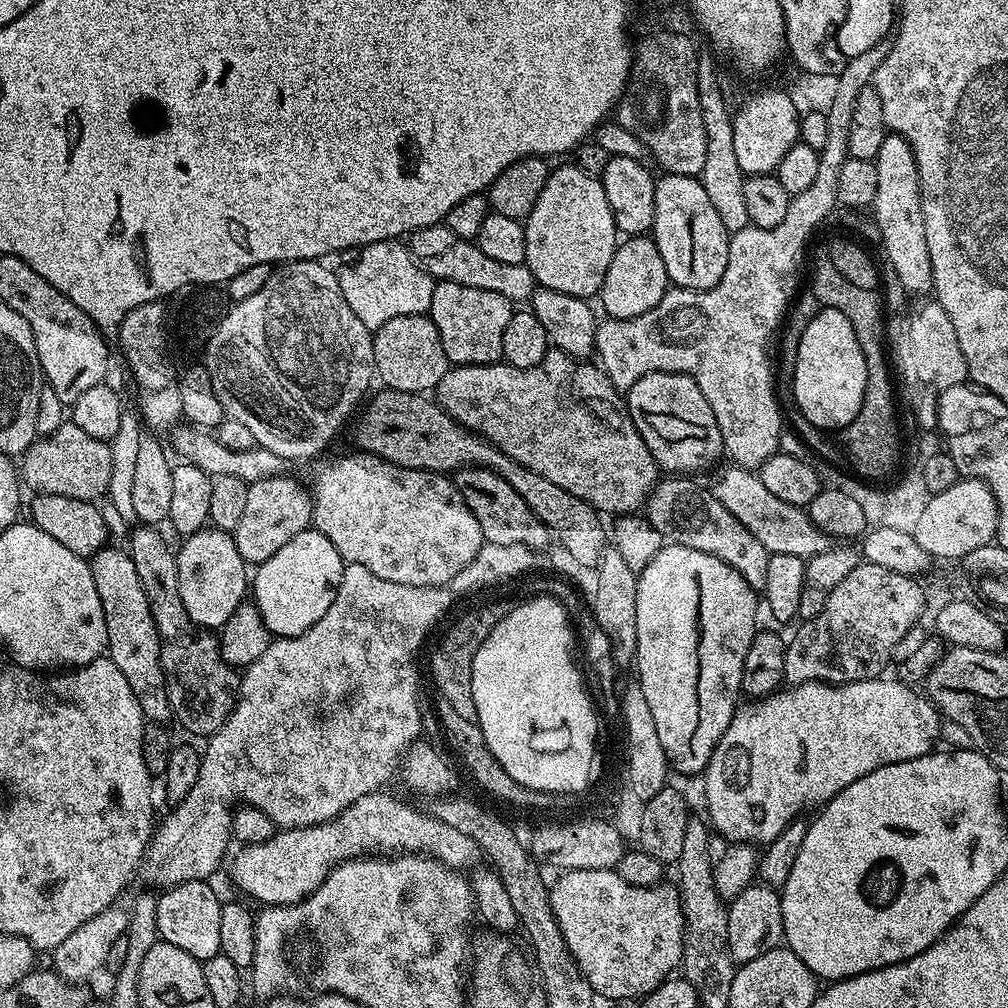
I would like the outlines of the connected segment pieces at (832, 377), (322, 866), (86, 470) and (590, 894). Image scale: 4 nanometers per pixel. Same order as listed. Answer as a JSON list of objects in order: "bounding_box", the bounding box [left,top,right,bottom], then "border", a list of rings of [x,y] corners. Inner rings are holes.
[{"bounding_box":[793,308,866,430],"border":[[[821,308],[802,332],[794,366],[793,394],[798,410],[818,428],[839,430],[854,422],[866,394],[866,363],[854,326],[838,310]]]},{"bounding_box":[232,790,478,906],"border":[[[388,790],[371,792],[366,794],[366,798],[358,798],[358,802],[354,802],[325,824],[315,824],[309,828],[285,828],[277,831],[266,842],[245,844],[239,850],[241,852],[232,860],[232,880],[246,895],[261,900],[259,903],[264,906],[296,904],[299,900],[304,900],[311,892],[318,890],[318,886],[343,860],[381,854],[423,854],[442,861],[448,868],[465,870],[468,867],[471,869],[477,863],[476,856],[478,857],[474,838],[454,830],[454,826],[446,826],[446,822],[434,818],[427,811],[419,812],[418,809],[411,808],[406,801],[391,796]]]},{"bounding_box":[18,422,112,501],"border":[[[65,422],[58,430],[54,430],[49,436],[41,436],[35,444],[29,446],[28,451],[23,453],[22,461],[18,468],[19,475],[23,483],[28,484],[36,494],[62,494],[66,498],[75,500],[99,501],[99,496],[103,497],[110,486],[110,474],[112,473],[112,446],[107,440],[90,438],[90,434],[78,430],[78,426],[71,422]]]},{"bounding_box":[550,868,684,1000],"border":[[[603,868],[602,870],[567,870],[561,871],[560,876],[550,888],[550,897],[552,902],[552,910],[554,918],[557,919],[558,926],[561,927],[562,937],[565,939],[566,946],[569,947],[570,954],[573,955],[574,962],[579,966],[582,975],[589,980],[590,986],[593,988],[595,995],[602,998],[605,996],[608,1000],[632,1000],[643,998],[652,992],[658,985],[664,983],[673,975],[672,972],[681,967],[683,958],[683,932],[684,920],[683,910],[680,907],[680,890],[675,883],[661,882],[659,884],[651,884],[649,888],[646,886],[634,886],[630,882],[626,882],[620,875],[611,868]]]}]

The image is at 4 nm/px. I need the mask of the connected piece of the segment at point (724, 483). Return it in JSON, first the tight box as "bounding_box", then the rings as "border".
{"bounding_box":[714,466,830,557],"border":[[[727,466],[716,476],[714,491],[718,502],[766,546],[768,553],[794,554],[795,556],[810,557],[814,554],[822,554],[830,546],[830,540],[825,532],[811,520],[809,513],[803,508],[794,506],[790,502],[782,502],[775,494],[770,494],[766,486],[762,486],[759,475],[755,471]]]}

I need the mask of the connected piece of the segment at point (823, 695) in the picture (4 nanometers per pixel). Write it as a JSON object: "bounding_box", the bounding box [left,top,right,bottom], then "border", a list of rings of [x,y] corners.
{"bounding_box":[702,678,942,846],"border":[[[895,678],[884,679],[859,680],[849,684],[798,684],[785,687],[779,692],[772,692],[766,697],[753,699],[751,702],[744,702],[748,704],[741,703],[737,707],[736,713],[732,715],[730,726],[726,726],[726,734],[722,734],[718,746],[714,746],[714,754],[710,754],[710,762],[704,767],[702,773],[704,800],[708,803],[708,814],[706,813],[706,816],[711,827],[713,829],[716,827],[726,839],[732,840],[731,842],[766,846],[774,838],[778,838],[778,834],[782,834],[782,830],[786,830],[790,821],[797,819],[803,813],[800,812],[803,808],[813,807],[812,809],[815,809],[817,806],[827,804],[842,789],[850,786],[850,782],[858,782],[858,778],[866,778],[866,774],[870,774],[882,766],[913,760],[919,756],[926,756],[933,751],[942,736],[942,717],[936,711],[935,704],[928,699],[927,695],[920,693],[919,696],[915,687],[901,684]]]}

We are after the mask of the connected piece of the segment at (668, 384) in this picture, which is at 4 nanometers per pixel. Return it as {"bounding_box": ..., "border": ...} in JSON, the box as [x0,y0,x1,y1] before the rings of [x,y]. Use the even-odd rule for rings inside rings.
{"bounding_box":[626,372,724,474],"border":[[[655,372],[646,374],[630,386],[626,394],[628,413],[642,434],[642,442],[656,459],[657,469],[668,474],[700,474],[724,452],[722,430],[718,430],[718,418],[706,402],[706,394],[698,390],[698,382],[686,374]]]}

